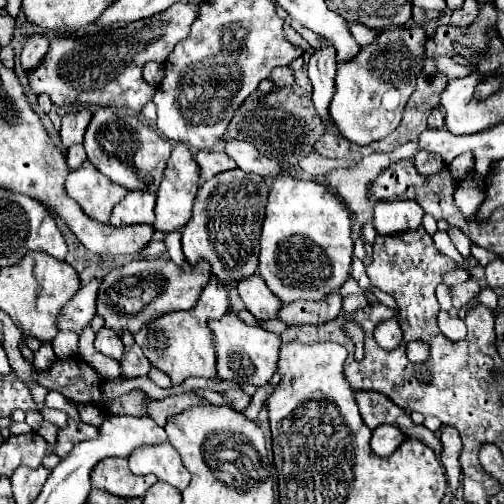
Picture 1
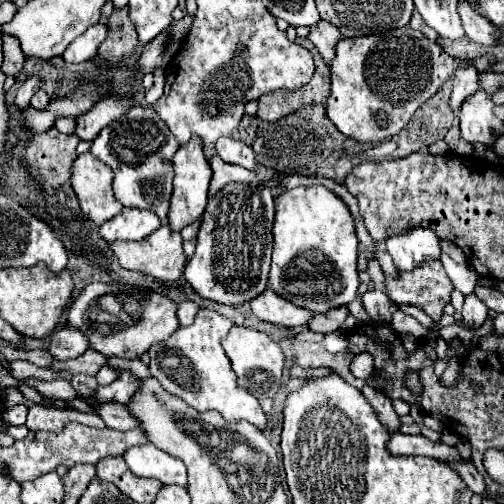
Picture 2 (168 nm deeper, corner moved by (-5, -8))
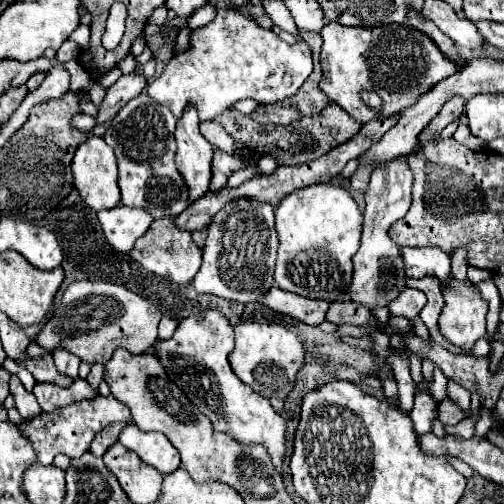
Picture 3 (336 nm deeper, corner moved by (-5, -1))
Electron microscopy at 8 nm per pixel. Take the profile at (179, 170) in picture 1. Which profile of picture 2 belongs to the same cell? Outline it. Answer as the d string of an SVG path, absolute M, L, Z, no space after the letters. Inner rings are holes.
M192 136L192 140L188 144L178 148L178 152L172 158L172 164L174 164L176 176L174 176L174 192L172 192L172 200L170 200L168 224L174 232L180 232L184 226L192 224L194 220L198 220L204 214L206 202L208 202L208 184L212 178L212 170L204 156L198 136Z

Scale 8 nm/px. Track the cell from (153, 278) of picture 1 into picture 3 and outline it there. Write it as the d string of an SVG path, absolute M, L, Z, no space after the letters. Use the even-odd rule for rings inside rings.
M76 281L64 291L60 307L54 309L48 323L36 335L36 343L46 351L56 347L70 349L84 363L106 363L118 347L128 349L130 353L144 353L158 337L160 319L162 311L152 305L150 299L134 295L134 291L124 285L108 281Z

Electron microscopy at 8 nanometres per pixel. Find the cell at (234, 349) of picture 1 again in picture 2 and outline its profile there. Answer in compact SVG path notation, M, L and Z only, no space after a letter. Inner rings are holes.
M232 326L226 340L222 342L224 352L228 354L232 362L232 370L238 376L238 384L246 388L252 396L262 398L274 398L276 392L280 390L282 384L282 372L284 372L284 354L280 346L264 332L258 332L254 328L244 328L244 326Z

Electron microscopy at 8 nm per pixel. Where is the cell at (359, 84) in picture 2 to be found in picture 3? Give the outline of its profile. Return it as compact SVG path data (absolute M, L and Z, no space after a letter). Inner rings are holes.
M328 23L322 35L322 81L320 89L340 105L350 117L362 125L370 119L384 119L412 107L420 95L430 91L442 79L460 71L460 63L448 59L438 45L410 25L382 25L382 27L344 27Z

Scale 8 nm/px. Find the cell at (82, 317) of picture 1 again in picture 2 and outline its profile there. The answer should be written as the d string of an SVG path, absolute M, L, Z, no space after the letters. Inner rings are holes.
M60 328L50 336L48 352L54 360L66 362L88 350L88 338L78 328Z

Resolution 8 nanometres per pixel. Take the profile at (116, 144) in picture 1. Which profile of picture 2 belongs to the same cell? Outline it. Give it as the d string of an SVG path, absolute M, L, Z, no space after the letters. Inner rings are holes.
M134 106L130 112L110 122L92 142L92 154L114 170L114 196L122 206L150 210L164 222L172 196L172 156L178 150L176 138L156 116L152 106Z

